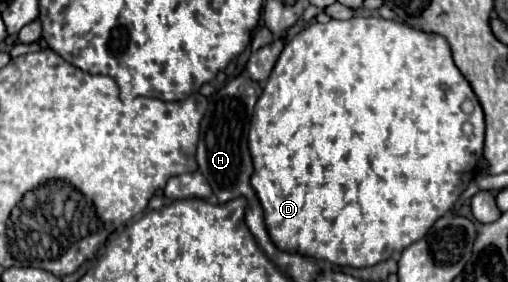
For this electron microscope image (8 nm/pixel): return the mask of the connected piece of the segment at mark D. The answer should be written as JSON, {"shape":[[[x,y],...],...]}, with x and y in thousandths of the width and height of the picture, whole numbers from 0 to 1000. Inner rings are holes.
{"shape":[[[697,57],[689,71],[650,71],[646,85],[614,78],[591,121],[583,121],[571,149],[563,149],[535,262],[520,305],[516,340],[504,362],[504,390],[492,440],[492,546],[500,574],[496,660],[512,702],[520,738],[520,780],[535,858],[563,894],[591,894],[602,908],[618,908],[622,922],[646,922],[665,943],[736,943],[776,894],[791,894],[811,858],[827,851],[850,794],[870,773],[902,695],[917,674],[921,645],[933,631],[933,603],[941,567],[949,560],[953,511],[953,397],[949,376],[929,326],[921,284],[898,241],[890,213],[886,163],[874,128],[854,113],[831,113],[819,99],[803,99],[803,85],[756,71],[748,57]],[[921,355],[921,397],[913,397],[909,369]]]}

